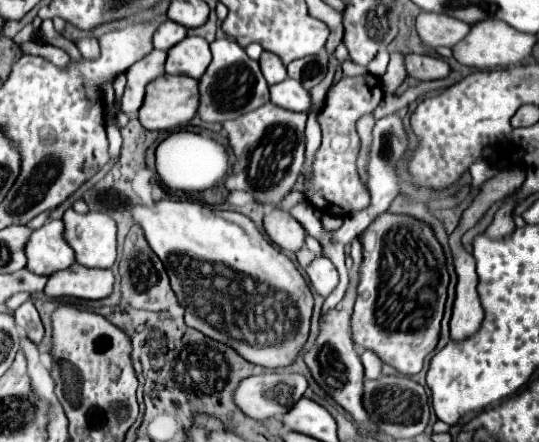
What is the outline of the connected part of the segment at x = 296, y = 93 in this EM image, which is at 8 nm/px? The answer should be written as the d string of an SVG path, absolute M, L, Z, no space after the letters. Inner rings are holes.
M286 78L280 84L270 86L270 102L292 112L306 112L310 108L310 94L300 86L300 82Z

